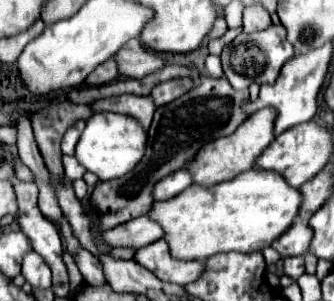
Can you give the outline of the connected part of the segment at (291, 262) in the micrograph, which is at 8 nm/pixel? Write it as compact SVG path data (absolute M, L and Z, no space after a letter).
M286 257L284 259L284 273L292 279L298 279L304 273L304 257Z

